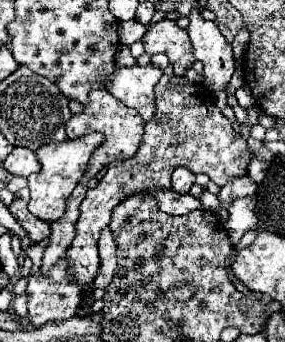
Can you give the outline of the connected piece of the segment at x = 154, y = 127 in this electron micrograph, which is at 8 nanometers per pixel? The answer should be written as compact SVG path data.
M168 66L156 84L156 114L144 124L144 140L136 152L136 158L110 164L96 188L90 188L80 204L76 238L68 248L70 272L76 276L78 284L88 290L96 270L100 268L100 230L108 228L112 210L130 194L172 188L170 176L178 166L184 166L194 174L208 174L210 180L224 186L230 178L246 174L248 162L250 150L246 146L246 138L236 136L230 120L224 118L220 108L212 102L212 92L208 92L202 84L190 84L186 78L174 76L172 66Z

